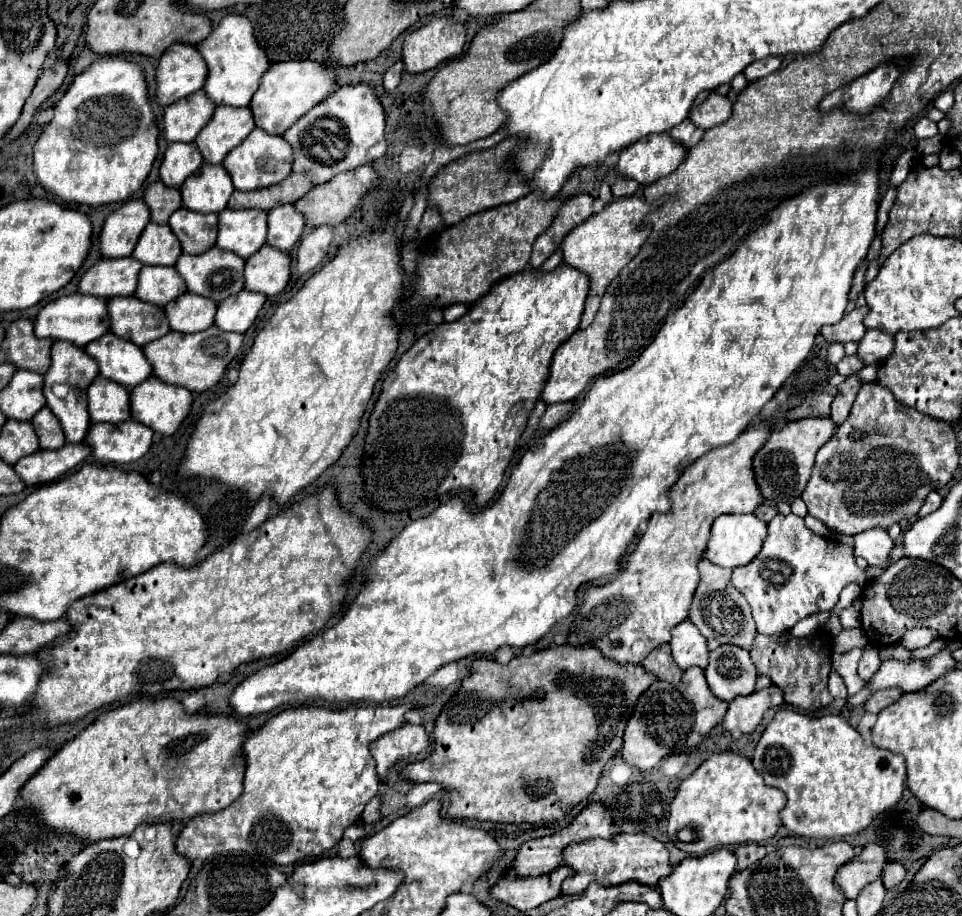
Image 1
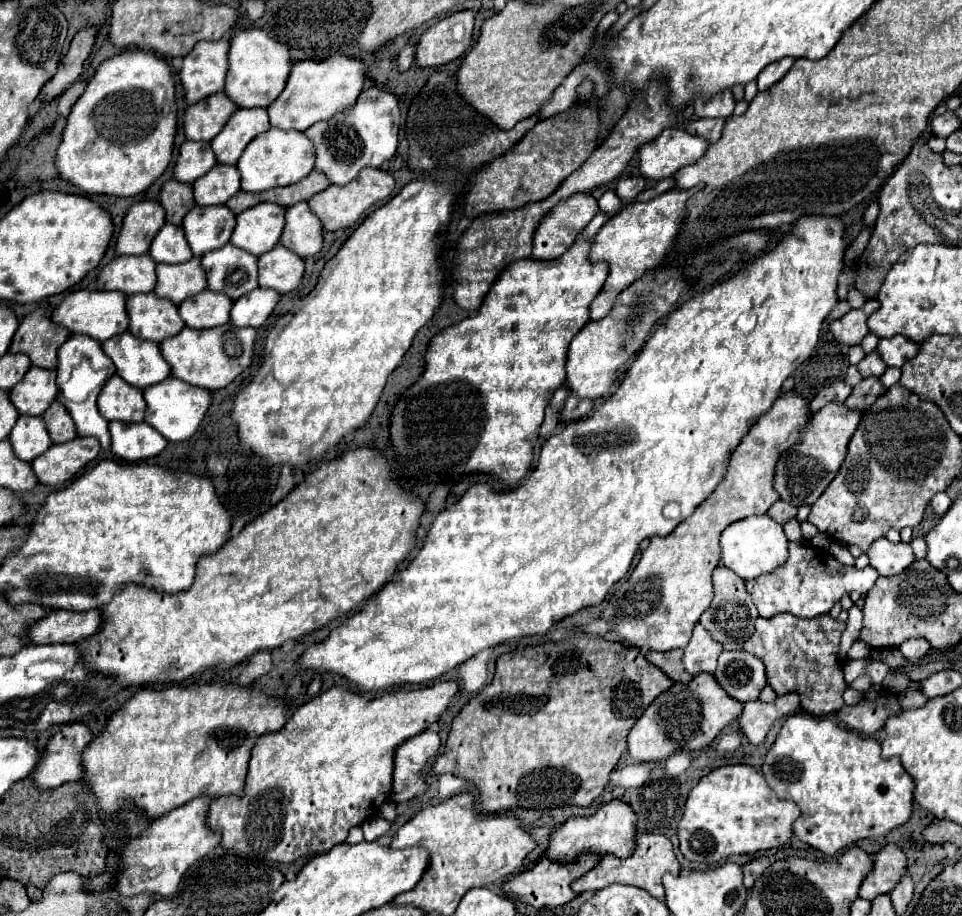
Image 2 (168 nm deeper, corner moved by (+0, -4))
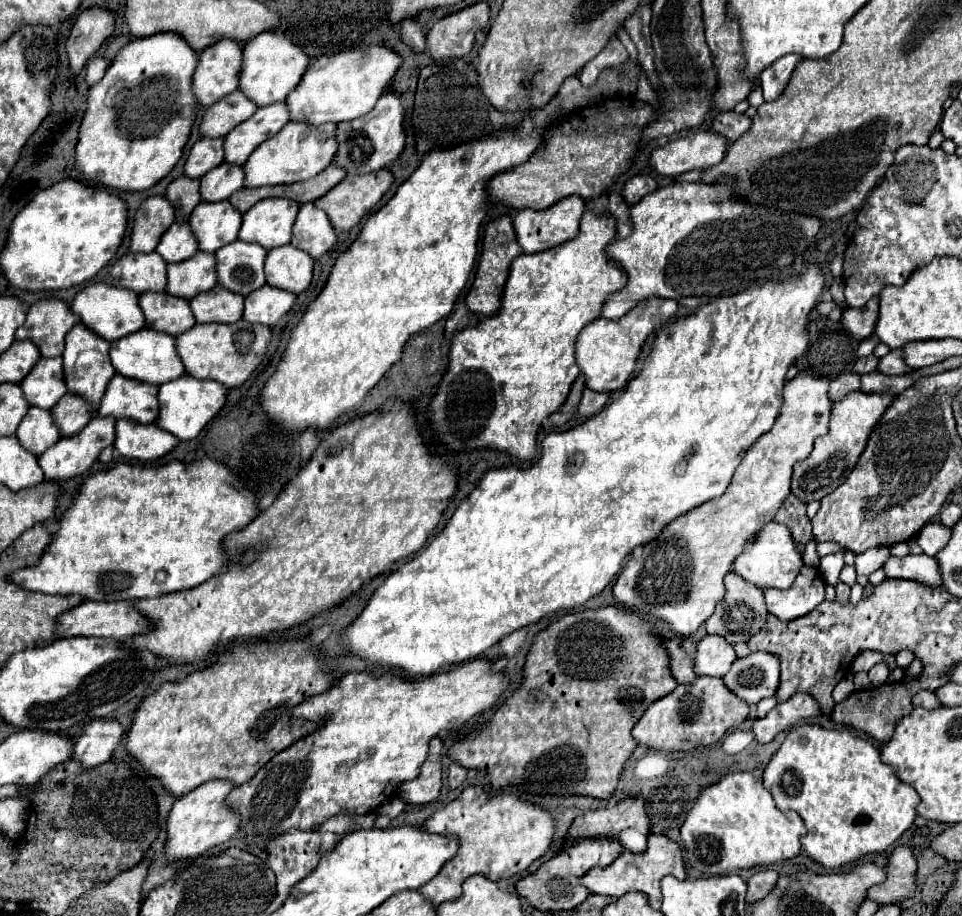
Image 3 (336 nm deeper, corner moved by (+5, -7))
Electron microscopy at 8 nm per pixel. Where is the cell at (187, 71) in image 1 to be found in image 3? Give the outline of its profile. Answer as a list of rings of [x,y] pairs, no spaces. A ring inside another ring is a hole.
[[[221,39],[219,43],[213,43],[211,47],[203,49],[199,55],[199,65],[193,75],[193,91],[203,107],[209,107],[223,99],[223,95],[233,93],[239,89],[239,71],[243,65],[243,45],[233,39]]]

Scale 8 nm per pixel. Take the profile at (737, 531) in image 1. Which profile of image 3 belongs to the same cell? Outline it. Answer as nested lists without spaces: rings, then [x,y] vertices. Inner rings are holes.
[[[775,521],[767,523],[767,527],[763,527],[763,531],[759,533],[759,539],[755,539],[755,543],[749,543],[743,555],[739,555],[739,559],[735,559],[733,563],[733,571],[759,589],[769,589],[769,587],[789,589],[795,577],[799,575],[801,567],[803,567],[803,561],[791,537],[791,531],[785,525],[779,525]]]

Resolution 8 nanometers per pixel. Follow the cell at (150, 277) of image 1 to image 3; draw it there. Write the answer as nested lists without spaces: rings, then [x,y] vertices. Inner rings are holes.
[[[197,251],[191,259],[167,267],[167,293],[191,299],[217,285],[215,253]]]

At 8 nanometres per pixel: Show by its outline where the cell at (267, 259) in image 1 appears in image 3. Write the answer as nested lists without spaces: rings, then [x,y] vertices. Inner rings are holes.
[[[293,245],[275,247],[267,255],[267,283],[301,293],[313,279],[313,257]]]

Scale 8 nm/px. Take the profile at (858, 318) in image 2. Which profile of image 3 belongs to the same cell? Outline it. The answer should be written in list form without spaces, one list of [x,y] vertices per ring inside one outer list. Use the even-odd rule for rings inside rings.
[[[879,297],[871,299],[871,303],[867,303],[867,307],[843,311],[841,323],[853,337],[867,339],[873,335],[877,319],[879,319]]]

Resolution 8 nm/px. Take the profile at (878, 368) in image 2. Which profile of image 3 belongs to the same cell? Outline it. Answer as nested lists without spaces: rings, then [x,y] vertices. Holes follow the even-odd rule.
[[[891,351],[889,355],[885,355],[879,361],[879,371],[883,371],[885,375],[905,375],[911,371],[911,367],[903,361],[903,351]]]

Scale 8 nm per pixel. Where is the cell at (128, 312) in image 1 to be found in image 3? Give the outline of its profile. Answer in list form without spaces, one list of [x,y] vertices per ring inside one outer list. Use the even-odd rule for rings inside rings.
[[[143,293],[139,305],[145,313],[147,327],[155,331],[163,331],[169,335],[181,335],[191,329],[197,321],[189,307],[189,301],[183,297],[163,293]]]

